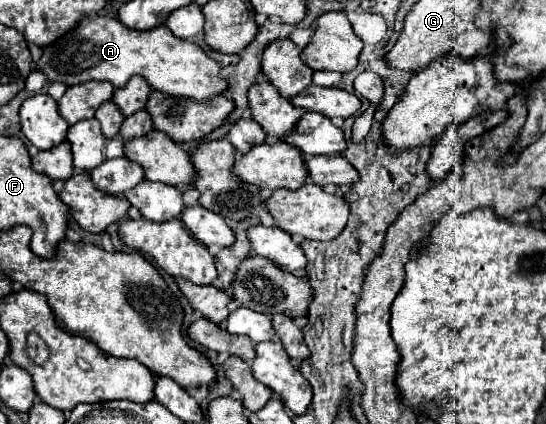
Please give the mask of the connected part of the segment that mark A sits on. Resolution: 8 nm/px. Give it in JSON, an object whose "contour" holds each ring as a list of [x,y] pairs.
{"contour":[[[89,16],[77,28],[63,34],[53,46],[43,46],[43,54],[35,68],[47,76],[49,82],[63,82],[67,86],[83,84],[87,80],[107,80],[115,88],[123,88],[131,76],[143,76],[153,90],[183,96],[191,100],[209,100],[227,90],[227,80],[219,78],[221,66],[211,60],[197,44],[179,40],[161,24],[147,32],[129,30],[117,18]]]}

